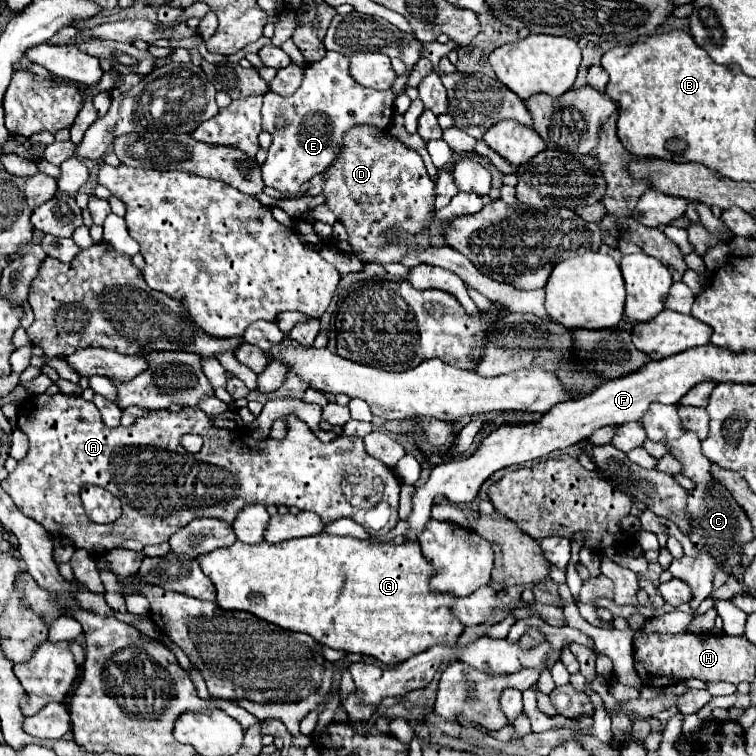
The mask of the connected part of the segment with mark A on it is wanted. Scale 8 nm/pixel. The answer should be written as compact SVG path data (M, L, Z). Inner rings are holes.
M63 393L27 397L19 403L17 413L17 425L31 441L29 453L19 461L15 471L11 471L5 481L1 481L1 487L11 495L15 505L27 517L43 525L51 537L67 537L75 547L87 549L89 553L105 553L117 549L127 539L137 539L143 545L155 545L167 541L177 529L197 517L217 517L231 523L235 515L245 507L245 503L287 507L295 505L299 511L317 513L321 521L325 521L325 525L341 517L351 517L361 523L373 537L389 533L393 529L393 523L399 521L399 495L393 493L393 487L401 487L401 483L393 469L369 457L369 453L365 453L361 437L339 435L329 443L321 443L307 427L307 423L303 423L295 415L283 419L287 425L287 435L281 441L255 441L243 431L217 429L209 415L193 407L185 407L181 413L169 413L167 409L153 411L149 417L137 419L135 425L117 429L111 429L103 423L99 409L91 401ZM183 433L201 435L203 449L195 455L187 453L179 443ZM89 483L117 493L123 503L123 517L119 517L111 525L89 521L79 497L81 487Z

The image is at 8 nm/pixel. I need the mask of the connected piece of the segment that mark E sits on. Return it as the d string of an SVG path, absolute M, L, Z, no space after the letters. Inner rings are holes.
M327 51L321 61L307 67L303 85L291 97L281 97L271 91L263 97L261 125L263 131L273 137L267 161L261 167L263 183L283 193L283 197L297 195L301 183L323 173L331 165L341 151L341 141L347 129L359 123L387 129L393 119L393 101L393 91L377 91L359 85L349 73L349 59L341 53ZM277 115L287 119L289 125L285 129L275 127Z

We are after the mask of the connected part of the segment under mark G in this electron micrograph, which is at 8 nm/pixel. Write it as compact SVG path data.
M319 533L277 545L269 545L265 541L247 545L237 541L227 549L215 549L201 555L197 561L217 587L217 605L221 609L249 611L277 627L307 633L331 649L371 655L385 665L407 661L433 645L455 645L465 631L465 625L453 617L455 595L433 593L429 589L433 567L425 561L419 541L405 541L397 545Z

